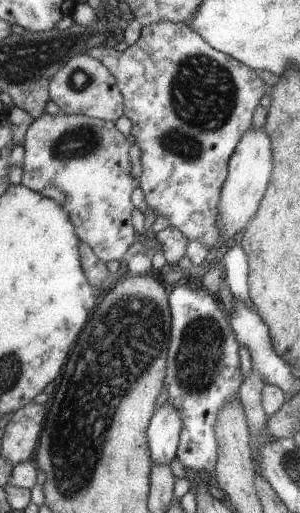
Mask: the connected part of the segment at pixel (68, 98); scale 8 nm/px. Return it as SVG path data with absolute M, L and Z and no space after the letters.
M87 54L75 55L55 71L50 80L49 95L66 115L83 115L113 123L125 112L125 98L114 75L102 61Z

